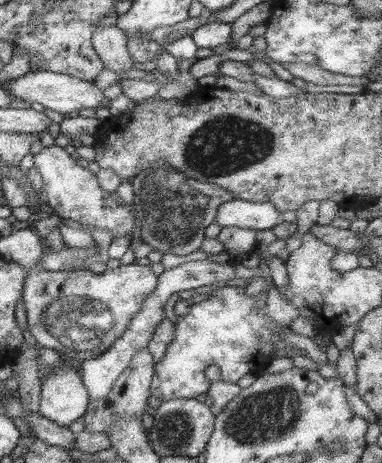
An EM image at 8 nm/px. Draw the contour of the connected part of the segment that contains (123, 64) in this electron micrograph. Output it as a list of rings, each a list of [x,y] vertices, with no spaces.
[[[94,25],[92,49],[110,71],[134,69],[132,57],[126,51],[126,33],[116,25]]]

